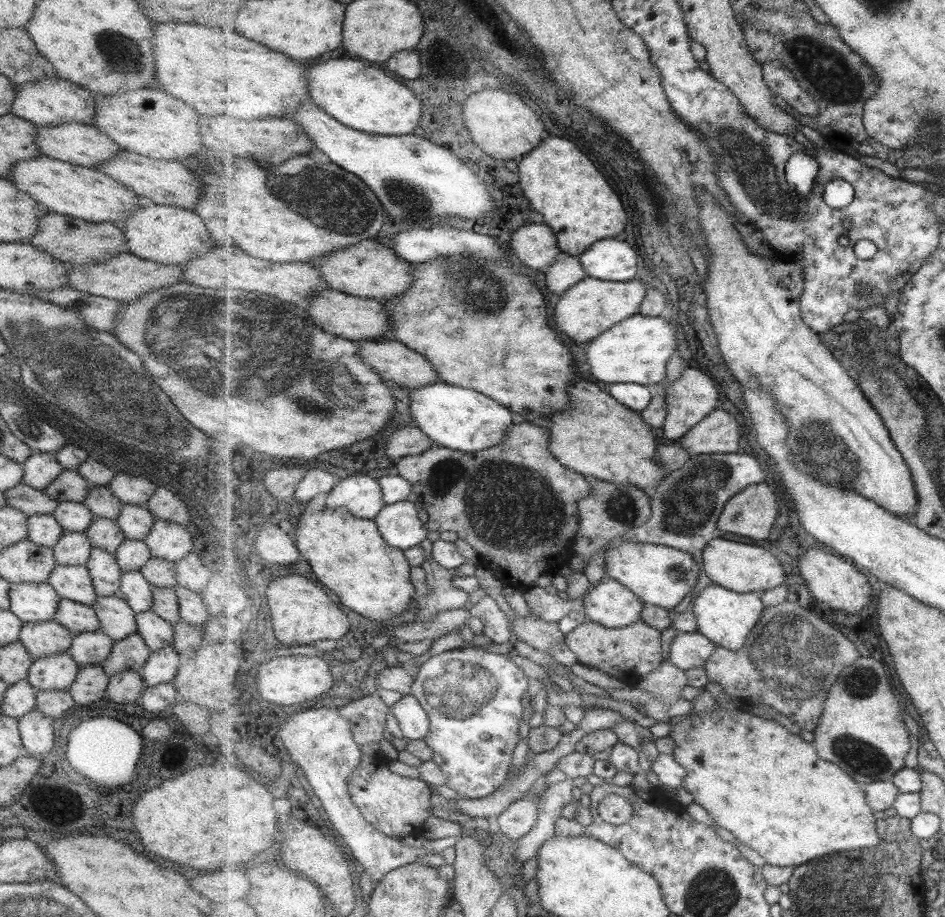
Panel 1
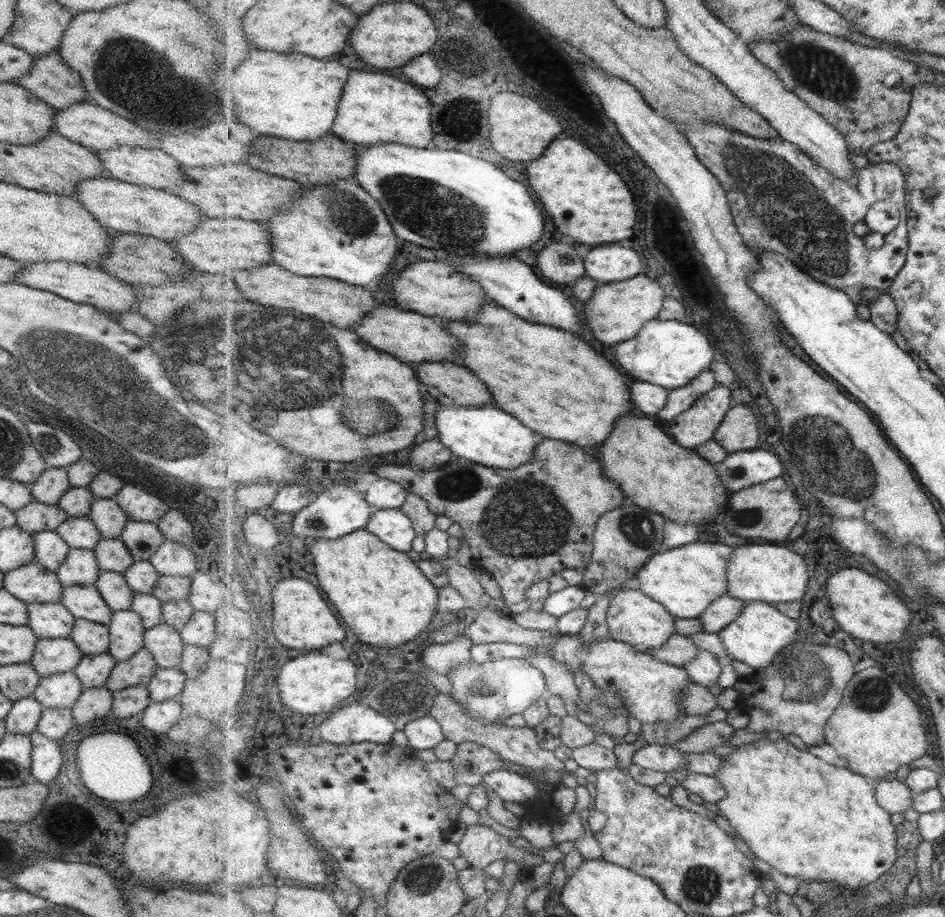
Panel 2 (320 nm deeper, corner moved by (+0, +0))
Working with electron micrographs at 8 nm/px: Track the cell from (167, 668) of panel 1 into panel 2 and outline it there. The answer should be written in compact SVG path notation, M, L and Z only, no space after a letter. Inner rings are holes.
M158 668L146 684L152 702L163 702L177 696L184 687L186 675L179 668Z

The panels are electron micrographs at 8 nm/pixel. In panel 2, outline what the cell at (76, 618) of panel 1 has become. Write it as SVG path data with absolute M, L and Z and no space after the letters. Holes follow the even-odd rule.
M74 619L68 638L77 646L82 655L108 653L108 627L87 620Z

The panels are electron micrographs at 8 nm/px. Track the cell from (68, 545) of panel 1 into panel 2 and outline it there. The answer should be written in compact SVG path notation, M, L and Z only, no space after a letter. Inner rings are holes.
M71 548L67 551L65 560L55 570L59 585L94 585L97 581L99 567L92 550Z

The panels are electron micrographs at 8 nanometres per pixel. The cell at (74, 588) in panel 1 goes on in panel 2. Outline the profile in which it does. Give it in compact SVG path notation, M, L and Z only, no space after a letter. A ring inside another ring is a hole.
M68 585L61 588L61 605L74 619L87 620L91 623L108 626L111 610L93 585Z

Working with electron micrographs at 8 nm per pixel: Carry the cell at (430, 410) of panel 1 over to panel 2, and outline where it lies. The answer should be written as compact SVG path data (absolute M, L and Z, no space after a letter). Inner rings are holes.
M493 404L476 406L441 406L435 424L439 438L454 456L477 464L513 470L534 461L536 448L546 439L535 429L524 425L518 417Z

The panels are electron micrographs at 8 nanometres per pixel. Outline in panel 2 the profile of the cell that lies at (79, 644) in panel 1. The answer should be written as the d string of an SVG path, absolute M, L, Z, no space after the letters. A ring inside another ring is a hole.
M108 653L82 655L72 671L80 680L83 688L99 688L106 683L115 663L116 660Z

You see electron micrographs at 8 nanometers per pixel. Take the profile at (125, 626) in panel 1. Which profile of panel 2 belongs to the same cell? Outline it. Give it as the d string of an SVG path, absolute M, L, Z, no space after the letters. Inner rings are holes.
M130 609L111 612L111 621L107 627L108 654L116 662L127 660L142 647L144 628L139 616Z

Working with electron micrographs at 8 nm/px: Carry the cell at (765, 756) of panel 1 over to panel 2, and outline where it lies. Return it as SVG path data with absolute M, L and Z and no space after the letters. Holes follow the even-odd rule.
M783 738L777 741L763 739L757 742L743 744L737 747L735 753L723 756L724 767L715 774L727 789L727 798L717 802L720 814L725 817L730 826L737 832L742 840L751 848L752 852L761 861L769 864L771 868L787 876L799 877L804 881L815 882L816 880L826 880L835 882L840 886L846 886L848 890L859 890L867 884L876 883L887 871L894 868L898 860L898 825L891 822L890 812L878 803L876 787L869 778L856 773L847 766L838 767L837 765L827 764L823 760L813 756L813 754L800 750Z

